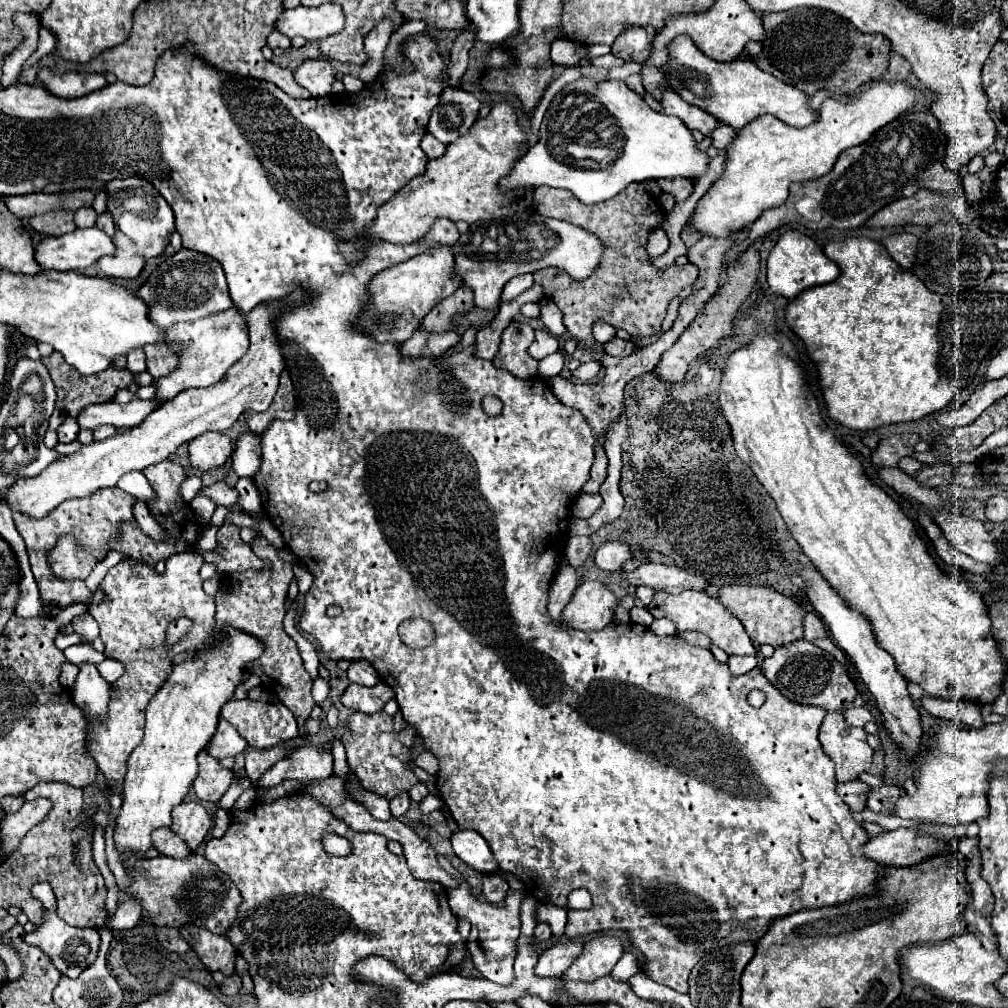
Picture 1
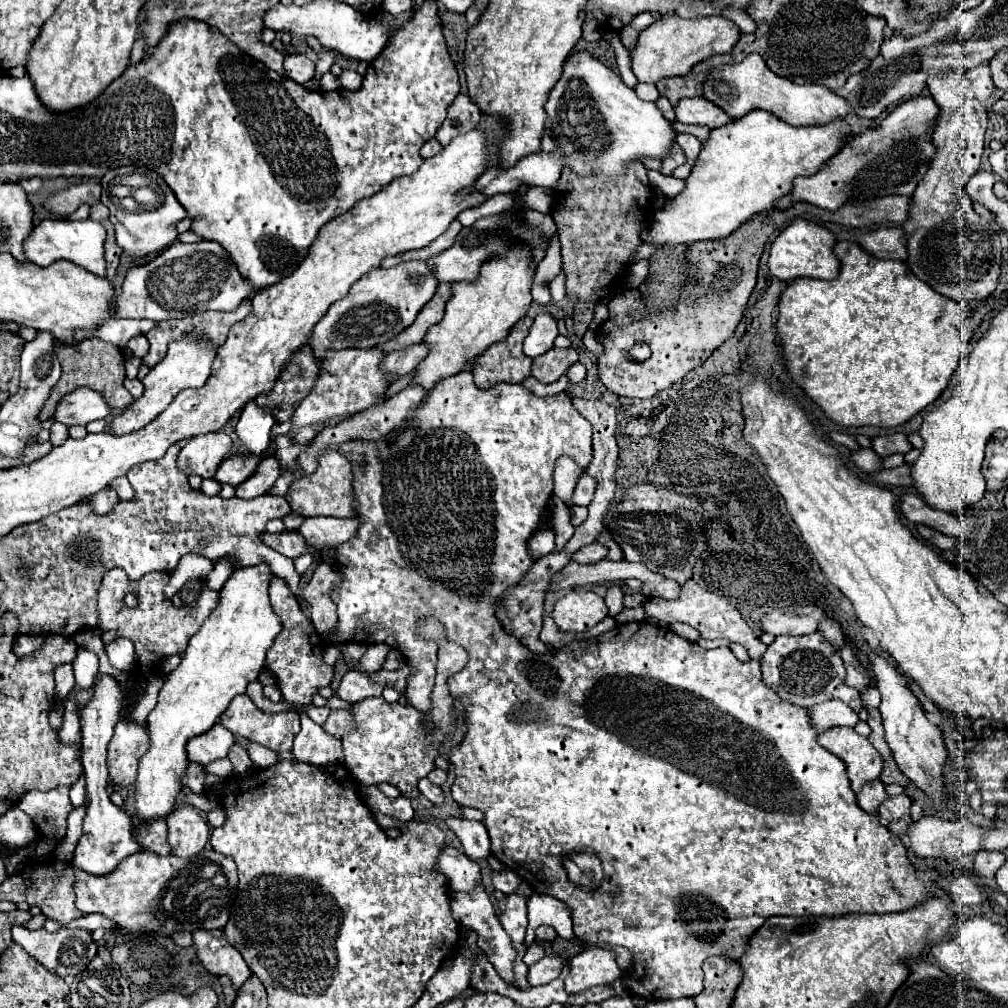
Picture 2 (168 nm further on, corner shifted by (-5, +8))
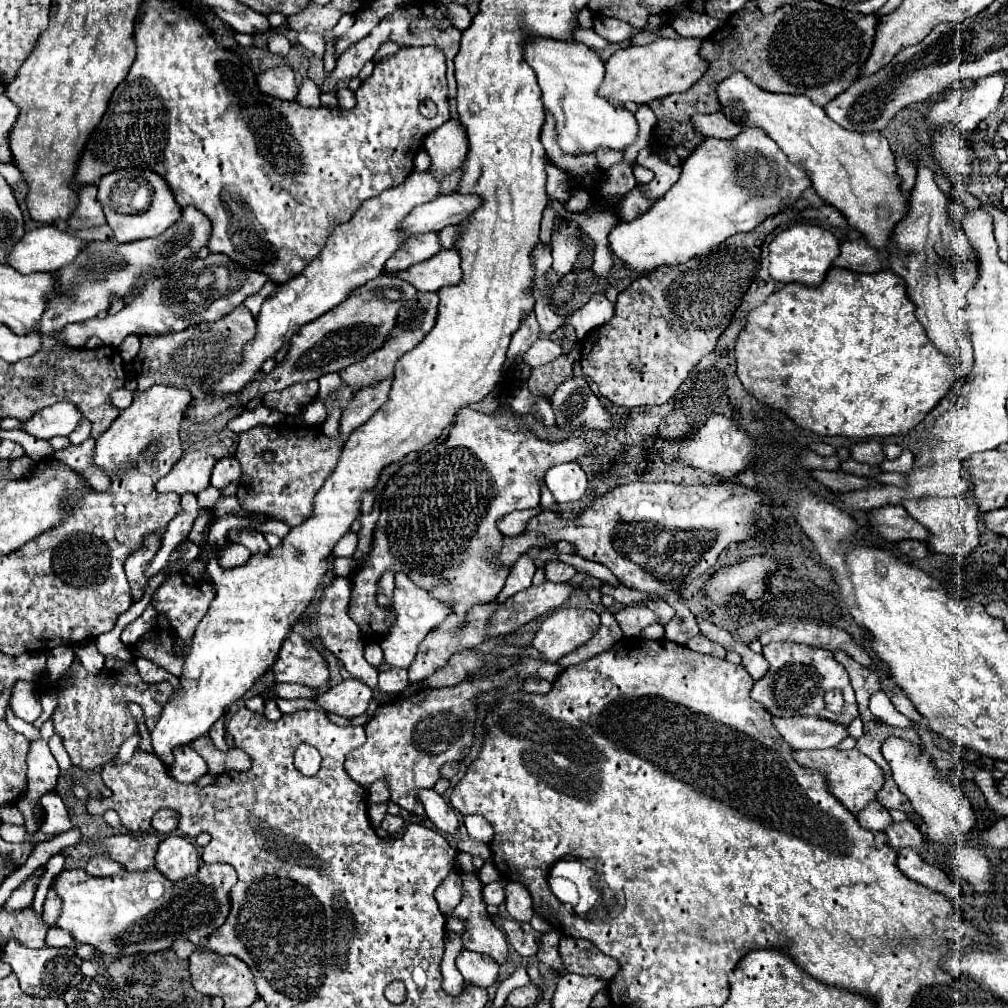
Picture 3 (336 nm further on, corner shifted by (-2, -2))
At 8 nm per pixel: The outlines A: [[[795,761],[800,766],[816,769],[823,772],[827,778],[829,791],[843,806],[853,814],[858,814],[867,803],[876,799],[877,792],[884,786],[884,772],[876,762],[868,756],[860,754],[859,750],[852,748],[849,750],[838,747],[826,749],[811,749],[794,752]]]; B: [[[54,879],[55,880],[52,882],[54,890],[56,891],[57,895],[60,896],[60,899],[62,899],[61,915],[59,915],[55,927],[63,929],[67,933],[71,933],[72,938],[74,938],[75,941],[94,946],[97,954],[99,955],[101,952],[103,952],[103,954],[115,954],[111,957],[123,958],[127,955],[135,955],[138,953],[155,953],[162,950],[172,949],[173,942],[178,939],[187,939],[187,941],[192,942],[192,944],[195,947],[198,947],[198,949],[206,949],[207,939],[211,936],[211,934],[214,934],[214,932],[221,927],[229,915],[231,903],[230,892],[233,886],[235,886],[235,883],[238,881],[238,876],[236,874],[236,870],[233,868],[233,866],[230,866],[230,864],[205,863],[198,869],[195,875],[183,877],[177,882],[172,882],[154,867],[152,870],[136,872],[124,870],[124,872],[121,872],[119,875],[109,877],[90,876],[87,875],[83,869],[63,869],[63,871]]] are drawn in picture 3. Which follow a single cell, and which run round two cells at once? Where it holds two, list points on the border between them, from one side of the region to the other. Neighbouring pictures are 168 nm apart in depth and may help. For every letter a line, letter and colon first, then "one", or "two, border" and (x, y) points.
A: one
B: one

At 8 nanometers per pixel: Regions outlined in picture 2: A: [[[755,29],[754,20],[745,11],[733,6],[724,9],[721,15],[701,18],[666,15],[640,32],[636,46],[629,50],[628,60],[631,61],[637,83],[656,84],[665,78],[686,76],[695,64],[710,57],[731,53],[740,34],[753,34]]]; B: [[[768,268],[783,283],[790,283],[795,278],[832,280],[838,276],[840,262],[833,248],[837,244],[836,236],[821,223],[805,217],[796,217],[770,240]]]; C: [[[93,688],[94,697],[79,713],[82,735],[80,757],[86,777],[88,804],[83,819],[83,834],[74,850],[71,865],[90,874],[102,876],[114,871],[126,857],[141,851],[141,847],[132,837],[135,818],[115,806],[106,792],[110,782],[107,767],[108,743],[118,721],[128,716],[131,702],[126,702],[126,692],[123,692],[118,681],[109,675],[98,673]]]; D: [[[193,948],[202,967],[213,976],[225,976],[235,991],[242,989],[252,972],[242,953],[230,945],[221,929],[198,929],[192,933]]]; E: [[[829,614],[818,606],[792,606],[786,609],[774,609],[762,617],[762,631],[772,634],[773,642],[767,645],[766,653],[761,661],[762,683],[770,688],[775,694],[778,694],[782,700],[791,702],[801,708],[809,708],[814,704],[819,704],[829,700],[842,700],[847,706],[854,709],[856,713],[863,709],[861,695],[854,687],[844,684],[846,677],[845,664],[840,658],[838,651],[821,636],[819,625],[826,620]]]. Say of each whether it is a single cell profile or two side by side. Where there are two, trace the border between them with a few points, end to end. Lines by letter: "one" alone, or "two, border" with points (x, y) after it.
A: two, border (720, 15), (729, 19), (741, 32)
B: one
C: one
D: one
E: two, border (818, 631), (801, 635), (779, 634), (775, 636)

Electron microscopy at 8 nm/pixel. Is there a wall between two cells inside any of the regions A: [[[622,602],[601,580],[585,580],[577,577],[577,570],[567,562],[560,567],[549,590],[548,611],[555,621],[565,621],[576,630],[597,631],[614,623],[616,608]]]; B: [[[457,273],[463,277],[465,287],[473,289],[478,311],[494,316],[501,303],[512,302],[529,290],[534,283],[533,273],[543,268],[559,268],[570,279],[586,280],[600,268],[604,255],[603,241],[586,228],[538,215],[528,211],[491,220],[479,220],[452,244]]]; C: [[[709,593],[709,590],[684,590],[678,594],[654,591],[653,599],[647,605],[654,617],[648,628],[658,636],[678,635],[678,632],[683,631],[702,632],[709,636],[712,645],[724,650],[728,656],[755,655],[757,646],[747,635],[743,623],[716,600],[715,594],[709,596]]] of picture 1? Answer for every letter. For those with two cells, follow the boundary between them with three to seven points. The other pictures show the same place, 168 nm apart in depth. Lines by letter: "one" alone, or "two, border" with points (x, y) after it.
A: two, border (581, 579), (561, 612), (562, 620)
B: two, border (532, 274), (528, 272), (513, 277), (502, 288), (499, 300), (501, 302)
C: two, border (654, 619), (658, 617), (668, 618), (678, 631)

